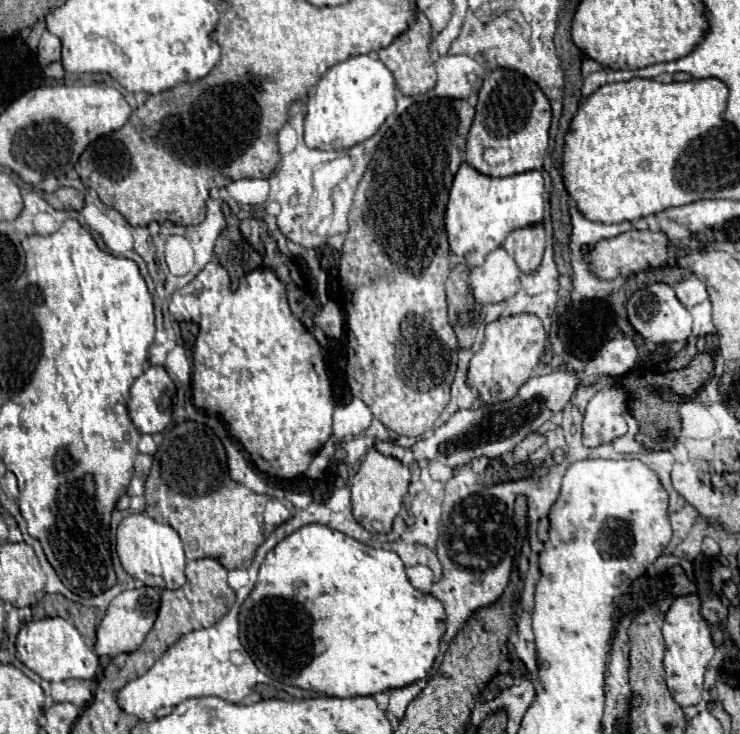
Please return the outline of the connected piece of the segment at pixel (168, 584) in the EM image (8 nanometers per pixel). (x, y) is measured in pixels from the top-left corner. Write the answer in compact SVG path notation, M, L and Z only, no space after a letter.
M130 514L126 516L116 532L116 552L122 568L136 580L144 582L152 588L168 588L178 590L186 584L184 576L184 548L176 534L176 530L168 524L158 524L146 514Z

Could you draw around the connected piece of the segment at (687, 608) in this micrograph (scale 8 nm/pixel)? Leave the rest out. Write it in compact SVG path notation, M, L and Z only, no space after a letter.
M698 596L676 598L666 614L662 634L666 640L666 654L664 654L664 670L666 670L666 684L672 692L672 698L680 706L692 706L700 702L702 694L702 680L708 662L714 656L714 644L710 638L710 626L700 614L700 600Z

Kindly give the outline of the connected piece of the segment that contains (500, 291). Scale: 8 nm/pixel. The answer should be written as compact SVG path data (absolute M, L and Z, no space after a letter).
M496 248L482 266L470 270L468 284L478 304L502 302L520 290L520 268L504 248Z

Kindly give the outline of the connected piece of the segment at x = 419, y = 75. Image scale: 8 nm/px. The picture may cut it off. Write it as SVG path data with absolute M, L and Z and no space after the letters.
M416 10L416 18L408 26L408 30L402 32L398 38L394 38L390 46L378 50L378 58L394 74L400 92L406 96L424 94L436 86L436 70L430 60L428 44L430 44L430 22L422 10Z

